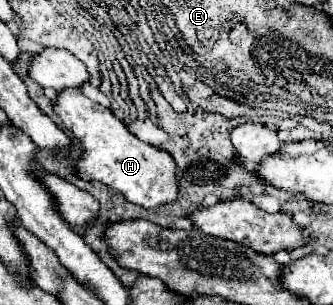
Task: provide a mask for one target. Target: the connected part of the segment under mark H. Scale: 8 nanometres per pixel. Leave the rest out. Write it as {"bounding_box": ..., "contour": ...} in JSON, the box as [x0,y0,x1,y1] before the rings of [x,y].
{"bounding_box":[53,89,177,209],"contour":[[[69,89],[57,93],[53,109],[83,147],[83,153],[73,163],[77,177],[85,181],[99,181],[111,189],[117,189],[127,201],[145,209],[153,209],[177,197],[173,157],[167,151],[139,141],[107,107],[87,99],[79,89]]]}

